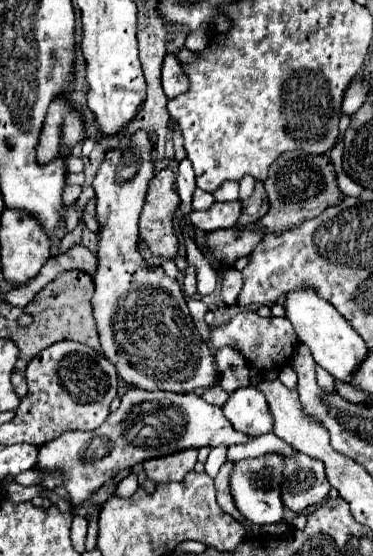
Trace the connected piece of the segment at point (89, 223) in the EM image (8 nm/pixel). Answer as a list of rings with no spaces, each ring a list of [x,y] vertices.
[[[92,199],[92,201],[80,211],[80,215],[82,215],[84,227],[90,229],[92,233],[98,233],[98,223],[96,223],[96,211],[94,211],[94,207],[96,207],[96,201]]]

